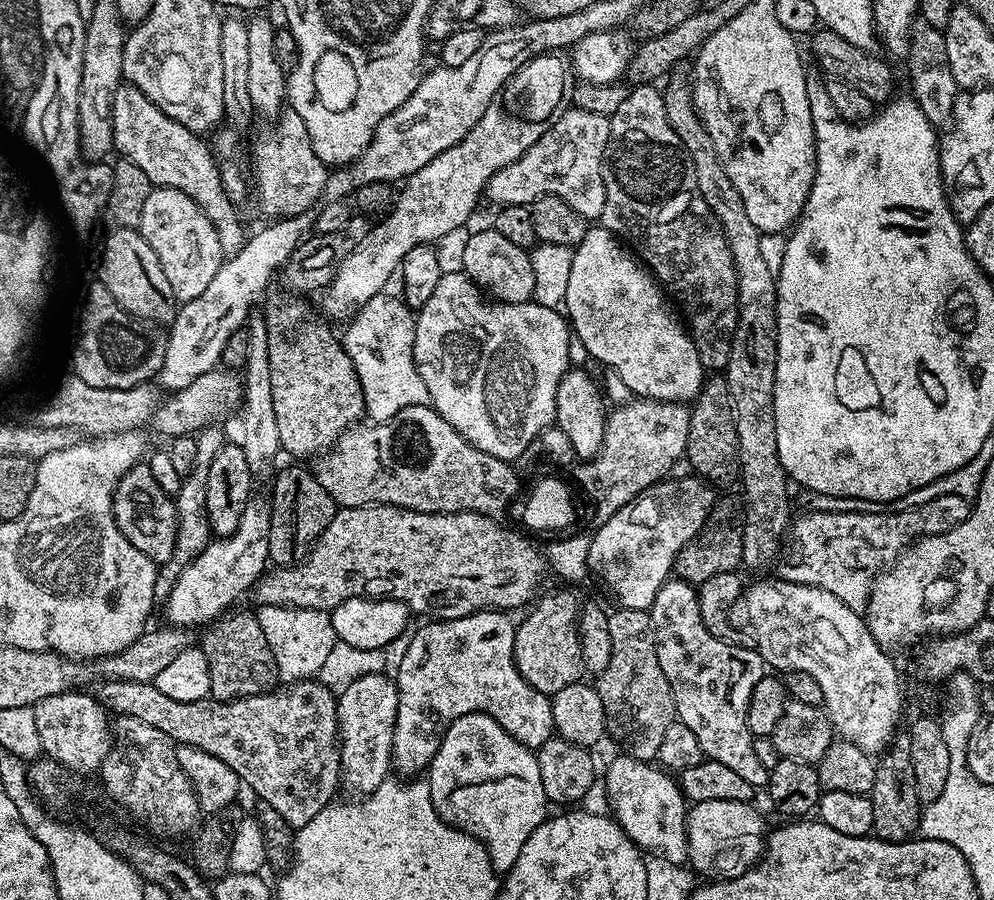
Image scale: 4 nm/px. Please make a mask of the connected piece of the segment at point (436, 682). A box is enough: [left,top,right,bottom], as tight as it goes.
[391,610,554,778]

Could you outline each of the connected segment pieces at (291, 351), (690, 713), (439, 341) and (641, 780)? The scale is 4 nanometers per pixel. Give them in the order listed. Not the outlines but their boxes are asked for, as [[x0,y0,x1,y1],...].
[[262,290,365,462],[650,578,769,789],[414,271,570,462],[602,754,688,865]]

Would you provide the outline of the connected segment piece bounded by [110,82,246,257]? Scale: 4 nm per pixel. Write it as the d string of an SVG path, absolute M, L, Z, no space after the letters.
M129 82L121 83L115 94L110 115L112 117L112 138L118 152L120 148L119 155L134 162L134 166L139 166L142 171L152 177L153 185L162 188L177 188L190 194L190 198L194 198L194 202L198 202L200 209L214 222L225 257L238 254L238 250L242 250L244 245L246 231L244 232L244 224L240 221L239 214L236 213L237 205L224 189L220 173L221 165L218 163L217 153L210 147L209 141L207 144L204 141L207 139L203 135L191 132L186 126L182 126L174 118L170 118L141 88L136 88Z

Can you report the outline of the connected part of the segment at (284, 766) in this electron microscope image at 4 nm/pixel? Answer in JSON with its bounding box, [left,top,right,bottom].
[94,678,341,829]

